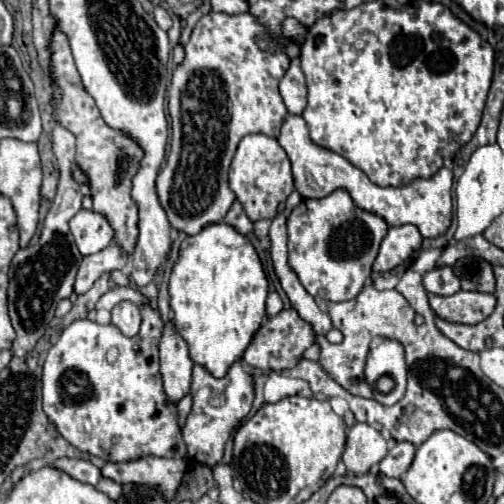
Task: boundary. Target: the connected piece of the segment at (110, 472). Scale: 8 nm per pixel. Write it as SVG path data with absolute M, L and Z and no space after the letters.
M140 458L134 462L126 464L112 464L106 462L102 468L102 476L112 478L120 484L146 484L150 488L158 488L166 500L174 498L182 476L186 470L186 462L182 458L172 460L172 458Z

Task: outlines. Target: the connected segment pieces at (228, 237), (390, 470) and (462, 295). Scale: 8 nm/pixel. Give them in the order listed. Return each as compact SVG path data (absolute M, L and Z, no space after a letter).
M226 222L208 224L196 236L188 236L182 242L178 262L170 276L172 320L180 336L188 342L194 364L202 364L212 376L222 378L232 366L232 362L242 358L244 350L248 348L252 336L256 334L266 316L266 296L268 296L268 280L262 262L252 242L244 234L240 234L234 226Z
M398 442L392 450L388 450L386 458L380 462L380 472L390 478L400 478L414 460L416 446L410 442Z
M456 292L452 296L432 296L428 294L432 310L448 320L460 324L476 324L488 318L496 306L494 294L488 292Z

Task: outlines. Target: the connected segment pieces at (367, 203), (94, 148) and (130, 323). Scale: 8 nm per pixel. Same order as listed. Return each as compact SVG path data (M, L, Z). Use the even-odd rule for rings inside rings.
M294 114L286 116L278 142L286 150L290 162L292 162L294 184L302 198L324 198L336 188L346 188L350 192L352 200L360 208L364 208L376 216L382 216L388 222L388 226L414 224L414 226L418 226L418 230L424 238L436 238L436 236L444 234L452 222L452 170L448 170L448 168L440 168L432 178L414 180L408 186L400 186L400 188L376 186L368 180L368 176L362 170L352 166L346 158L342 158L340 154L336 154L328 148L314 144L310 140L304 118L294 116Z
M58 24L54 26L54 32L52 32L50 52L52 52L50 76L52 80L56 80L56 84L60 84L60 90L62 90L60 100L52 98L54 118L60 126L64 126L76 136L76 148L78 148L76 164L82 168L82 172L90 180L90 194L94 200L94 210L102 212L110 220L116 232L114 242L126 254L130 254L138 240L138 212L136 212L136 202L132 200L130 190L132 190L132 176L136 176L144 152L136 144L136 140L132 140L132 136L104 124L100 110L96 108L96 102L82 86L80 74L76 70L76 64L70 52L68 38L64 36L64 32L60 32Z
M120 302L112 308L112 324L124 336L136 336L140 330L140 310L132 302Z

